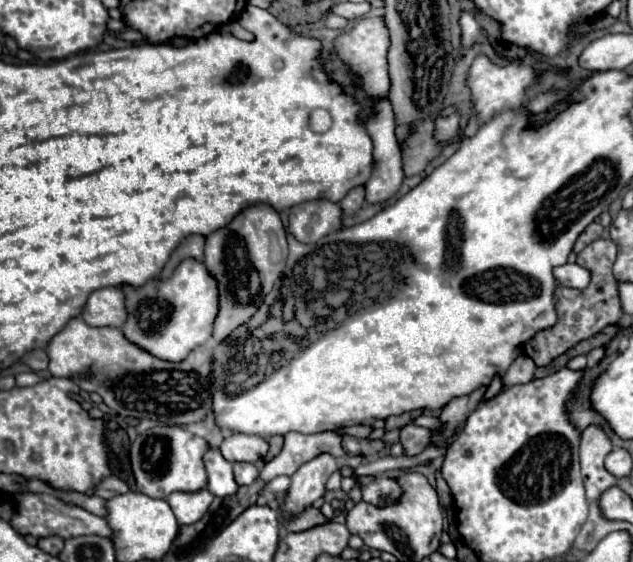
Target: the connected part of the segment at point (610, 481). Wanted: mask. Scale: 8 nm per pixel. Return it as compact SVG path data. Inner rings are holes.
M589 426L581 434L581 476L589 500L597 500L607 488L615 484L615 476L605 470L604 460L612 450L612 443L599 426Z

